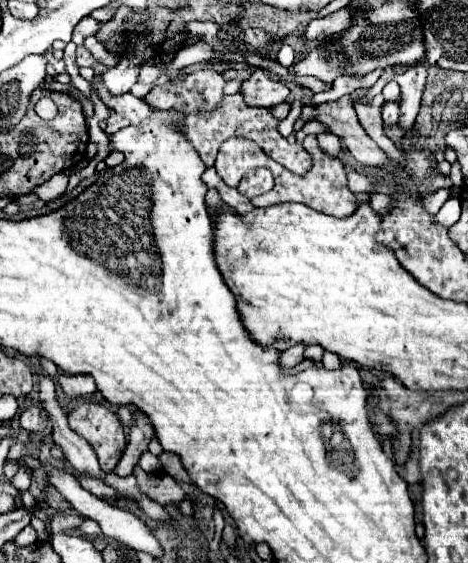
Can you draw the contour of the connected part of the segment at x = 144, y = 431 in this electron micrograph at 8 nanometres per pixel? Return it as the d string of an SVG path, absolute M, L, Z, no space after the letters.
M133 408L133 426L129 430L129 442L127 442L127 450L123 454L123 458L119 460L117 468L113 472L117 472L119 476L129 476L133 466L139 462L139 456L143 450L147 450L147 444L151 442L151 438L155 438L155 430L153 424L149 422L147 414L143 414L141 410Z

